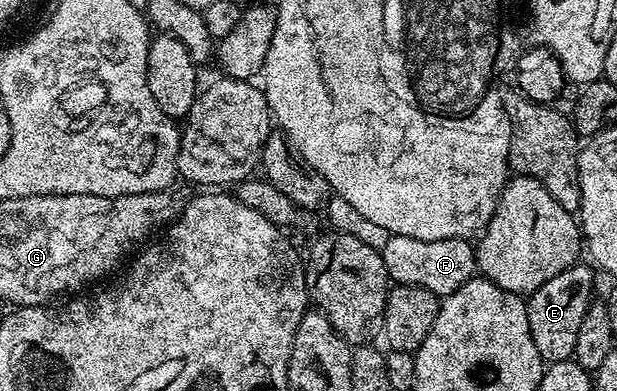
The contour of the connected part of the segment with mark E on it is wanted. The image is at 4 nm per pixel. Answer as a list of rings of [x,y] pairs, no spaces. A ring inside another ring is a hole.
[[[584,263],[567,267],[567,271],[559,271],[555,279],[547,279],[543,287],[528,294],[527,323],[531,339],[535,339],[535,351],[539,351],[541,360],[546,363],[568,361],[573,356],[575,335],[579,335],[579,323],[583,323],[583,315],[594,300],[594,270],[590,269]]]

